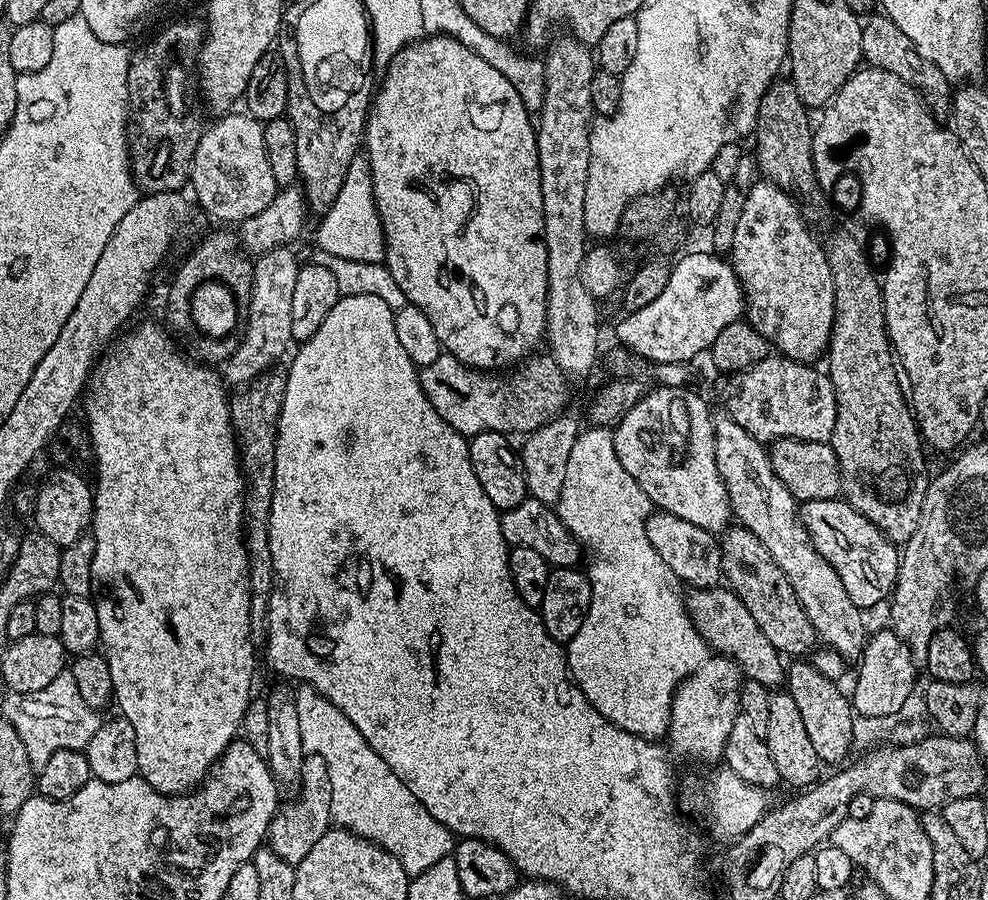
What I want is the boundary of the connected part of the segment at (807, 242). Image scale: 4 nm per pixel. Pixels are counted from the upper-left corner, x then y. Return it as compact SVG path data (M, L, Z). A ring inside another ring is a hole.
M757 179L752 189L746 194L746 202L742 206L742 214L738 217L738 226L734 229L734 242L730 249L730 263L734 274L738 278L740 288L744 292L744 307L746 309L747 323L753 324L765 338L769 345L777 353L790 357L803 364L812 364L816 359L823 357L828 350L828 340L832 337L832 323L834 322L834 274L830 274L830 262L823 243L820 244L812 237L812 232L808 229L808 224L804 221L805 213L800 204L792 199L788 192L781 189L778 185L772 184L768 179Z

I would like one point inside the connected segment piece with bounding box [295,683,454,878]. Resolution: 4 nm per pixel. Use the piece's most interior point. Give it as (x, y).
(366, 797)

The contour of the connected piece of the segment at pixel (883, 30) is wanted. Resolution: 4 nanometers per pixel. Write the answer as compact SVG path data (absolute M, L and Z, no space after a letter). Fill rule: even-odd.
M883 14L869 15L861 23L862 30L862 60L865 65L881 68L890 74L898 74L902 82L906 82L911 88L915 88L922 97L927 109L937 120L944 122L952 115L952 93L954 91L953 81L938 70L938 66L932 60L922 58L918 50L914 50L914 42L902 34L902 29L894 26L889 16Z

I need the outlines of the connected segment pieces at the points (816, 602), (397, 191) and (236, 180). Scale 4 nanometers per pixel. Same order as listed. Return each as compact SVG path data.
M727 414L713 415L712 424L714 425L714 462L718 462L718 474L726 486L732 515L738 521L739 527L749 528L754 538L758 538L758 542L762 542L762 546L770 550L774 562L782 566L782 574L790 578L790 586L794 586L794 594L798 594L798 602L802 610L806 610L806 618L810 618L817 637L827 647L844 656L846 661L855 661L864 651L865 613L858 606L854 606L854 602L850 602L850 594L846 594L846 586L842 586L842 578L838 578L834 566L830 566L830 562L826 562L826 558L822 558L822 554L818 554L818 550L812 545L804 523L800 521L798 501L790 494L790 490L786 490L786 486L782 486L778 474L774 474L774 466L770 466L768 448L761 441L746 434L746 430L742 430L742 426L738 426L738 422L731 420Z
M439 34L429 35L427 38L421 38L408 47L401 49L399 53L391 61L389 61L384 76L384 81L379 81L378 87L375 89L368 114L368 123L364 125L364 143L363 151L369 164L369 172L373 176L376 172L400 172L400 180L392 180L392 212L384 212L380 215L381 228L384 231L386 242L384 260L388 265L394 282L398 282L398 286L402 289L405 301L422 310L422 314L426 314L426 318L430 318L430 326L434 326L434 334L438 334L438 342L441 349L447 355L458 358L462 363L470 368L477 370L504 370L509 366L516 366L525 358L533 355L536 348L541 347L542 341L546 336L548 326L548 275L546 274L546 242L544 241L544 215L542 214L542 190L540 189L540 167L538 166L538 146L536 145L537 129L534 127L534 120L530 117L530 110L522 102L522 98L518 98L518 90L514 90L514 86L510 86L510 82L506 82L506 78L502 78L502 74L498 74L498 70L494 70L494 66L490 66L490 62L486 62L482 58L478 58L478 54L474 54L469 48L464 46L462 42L458 42L449 36L441 36Z
M228 112L221 115L224 117L201 133L189 181L190 188L193 188L199 204L206 213L222 222L239 224L245 218L253 217L254 214L264 210L276 197L279 188L274 181L274 174L271 173L270 162L267 161L266 157L265 142L262 137L264 133L263 123L247 113L234 113Z

